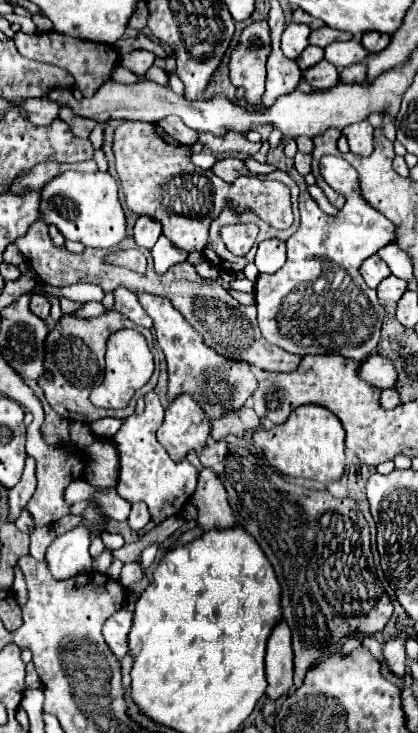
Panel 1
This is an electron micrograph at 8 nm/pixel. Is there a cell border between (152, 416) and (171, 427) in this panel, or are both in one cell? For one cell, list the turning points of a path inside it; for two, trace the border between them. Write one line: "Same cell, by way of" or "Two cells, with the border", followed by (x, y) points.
Two cells, with the border (165, 410), (162, 425), (157, 431), (157, 439), (164, 445), (170, 458), (180, 461), (186, 457)

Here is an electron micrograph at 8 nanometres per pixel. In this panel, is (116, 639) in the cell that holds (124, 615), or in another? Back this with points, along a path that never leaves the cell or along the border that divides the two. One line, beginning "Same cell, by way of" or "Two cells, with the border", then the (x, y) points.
Same cell, by way of (124, 629)

